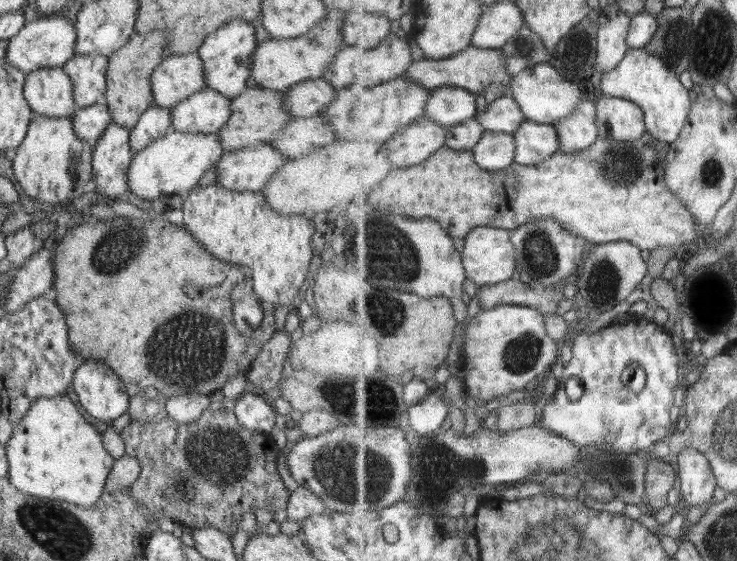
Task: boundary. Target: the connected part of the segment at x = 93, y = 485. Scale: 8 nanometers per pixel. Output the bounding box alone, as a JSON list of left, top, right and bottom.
[6,394,114,508]

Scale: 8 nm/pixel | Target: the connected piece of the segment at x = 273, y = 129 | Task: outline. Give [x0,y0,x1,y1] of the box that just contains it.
[217,87,293,151]

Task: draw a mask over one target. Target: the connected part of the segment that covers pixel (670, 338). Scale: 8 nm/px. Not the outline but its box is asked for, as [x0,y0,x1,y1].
[546,318,688,453]

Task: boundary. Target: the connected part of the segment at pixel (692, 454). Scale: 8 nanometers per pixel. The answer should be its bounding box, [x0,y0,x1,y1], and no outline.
[677,448,719,507]

